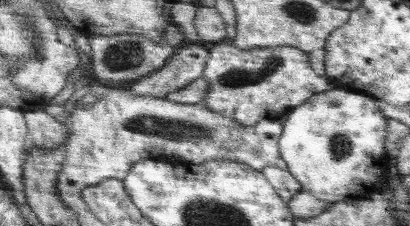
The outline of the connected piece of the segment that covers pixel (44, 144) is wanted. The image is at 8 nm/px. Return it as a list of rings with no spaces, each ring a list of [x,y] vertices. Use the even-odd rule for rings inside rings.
[[[31,109],[24,112],[27,121],[27,149],[45,149],[51,151],[60,143],[66,143],[70,134],[67,124],[60,123],[44,109]]]

